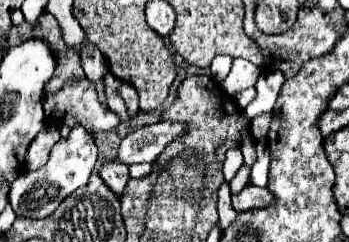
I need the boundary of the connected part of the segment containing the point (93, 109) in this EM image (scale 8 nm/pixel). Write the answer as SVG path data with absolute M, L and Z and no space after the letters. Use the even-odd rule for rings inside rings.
M89 79L69 83L57 95L45 95L43 107L45 107L45 123L55 127L61 125L73 127L81 123L87 127L89 133L95 133L115 129L121 123L117 113L109 111L107 107L101 107L101 103L97 101L97 93L95 101L91 103Z

